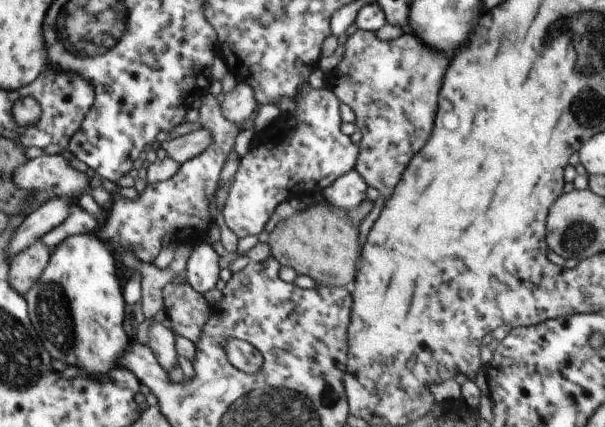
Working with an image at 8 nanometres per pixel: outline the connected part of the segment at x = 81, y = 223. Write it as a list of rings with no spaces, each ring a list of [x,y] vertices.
[[[78,206],[73,207],[70,215],[59,226],[45,233],[40,241],[46,246],[55,247],[66,238],[93,232],[100,224],[99,220],[87,214]]]

